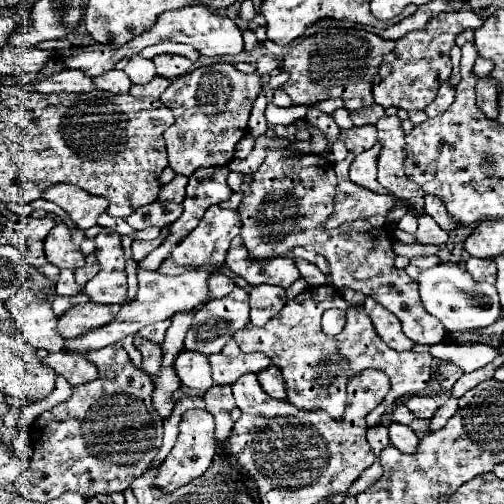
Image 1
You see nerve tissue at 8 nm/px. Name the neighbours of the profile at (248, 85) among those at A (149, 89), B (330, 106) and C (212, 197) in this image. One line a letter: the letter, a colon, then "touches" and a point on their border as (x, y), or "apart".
A: touches (165, 89)
B: apart
C: touches (206, 166)

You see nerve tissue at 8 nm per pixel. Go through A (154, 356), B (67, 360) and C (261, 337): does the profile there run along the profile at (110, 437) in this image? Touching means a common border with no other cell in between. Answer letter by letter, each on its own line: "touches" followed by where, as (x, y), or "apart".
A: touches (146, 373)
B: touches (95, 366)
C: apart

